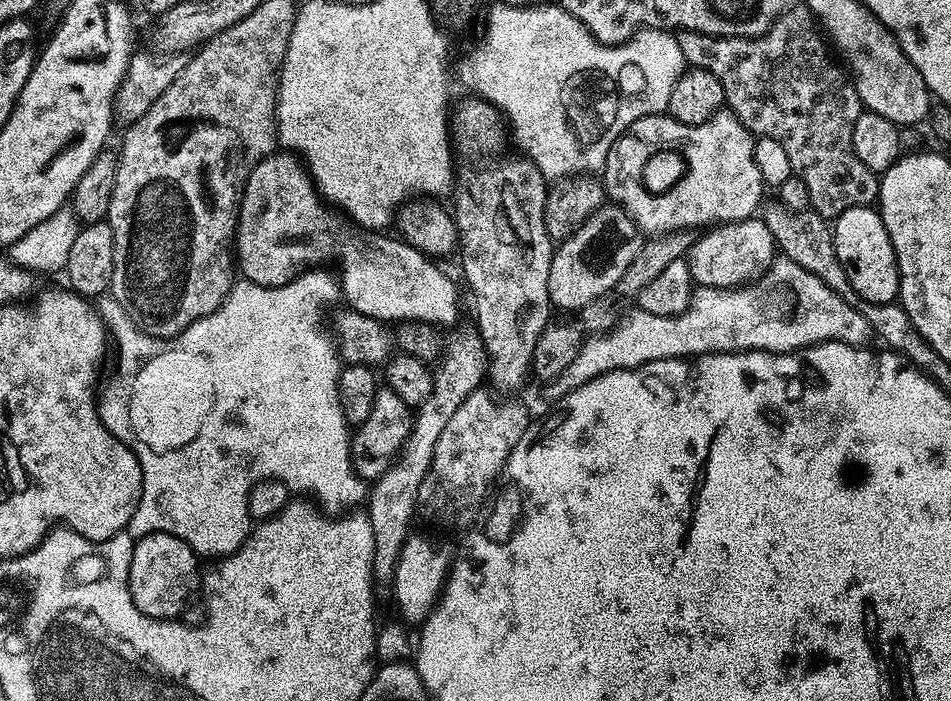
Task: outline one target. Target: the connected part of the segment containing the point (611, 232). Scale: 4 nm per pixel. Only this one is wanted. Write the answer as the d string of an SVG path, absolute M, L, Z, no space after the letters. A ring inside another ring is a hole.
M619 206L600 208L570 238L559 241L553 251L548 279L548 299L553 309L579 313L582 306L607 297L622 278L626 266L634 262L642 243L636 221Z

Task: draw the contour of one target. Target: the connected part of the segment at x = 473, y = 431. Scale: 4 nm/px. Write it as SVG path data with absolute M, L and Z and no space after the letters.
M477 390L454 410L450 422L446 422L446 430L438 437L438 446L434 446L434 458L432 468L426 470L426 478L422 478L422 486L418 486L416 503L421 513L425 512L432 520L445 524L448 528L464 528L468 530L473 527L476 515L488 496L495 480L501 479L504 466L508 463L514 446L518 446L518 438L526 434L530 427L528 420L528 408L524 404L499 404L485 390Z

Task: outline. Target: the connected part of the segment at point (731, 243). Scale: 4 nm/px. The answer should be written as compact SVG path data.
M749 218L714 226L697 235L688 249L686 259L693 285L702 288L738 288L759 280L772 267L777 256L775 238L763 219Z

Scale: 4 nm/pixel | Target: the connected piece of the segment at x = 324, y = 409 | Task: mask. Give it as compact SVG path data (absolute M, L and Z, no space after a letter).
M320 270L303 272L301 276L295 276L289 284L277 288L264 288L261 284L247 282L233 283L228 297L224 299L222 306L218 306L218 310L214 310L206 318L198 318L189 328L182 329L177 336L171 338L151 336L149 332L143 331L118 301L111 298L99 301L100 319L110 333L111 343L112 340L116 343L116 392L99 393L100 421L108 427L110 434L117 436L136 455L144 475L140 504L134 510L126 529L129 536L139 538L155 532L165 532L182 538L201 558L223 558L231 556L244 544L244 539L254 524L252 515L248 513L248 496L257 484L265 480L277 480L286 485L291 493L306 492L316 497L321 511L330 516L340 516L353 511L357 509L354 507L367 499L367 481L355 473L350 425L344 413L343 400L340 398L342 361L338 344L333 337L331 340L330 337L324 336L324 307L334 303L336 299L341 299L342 288L333 273L331 276L328 272L316 271Z

